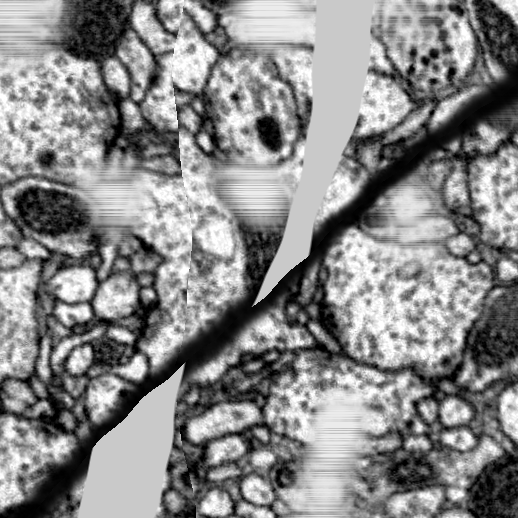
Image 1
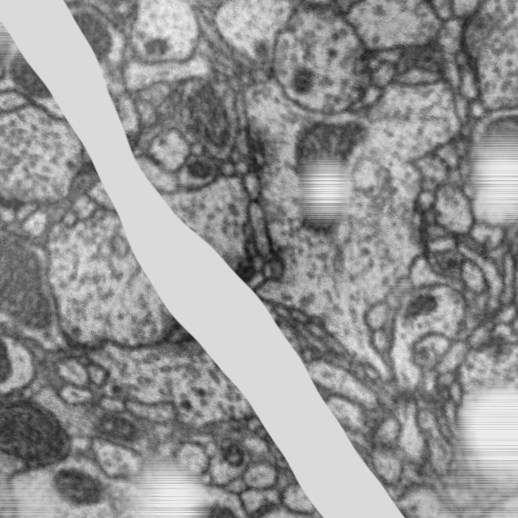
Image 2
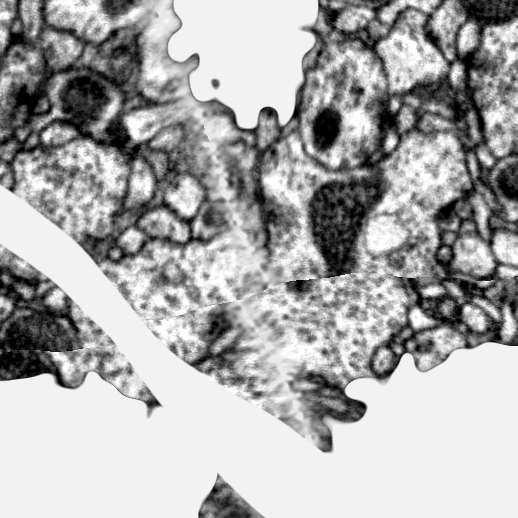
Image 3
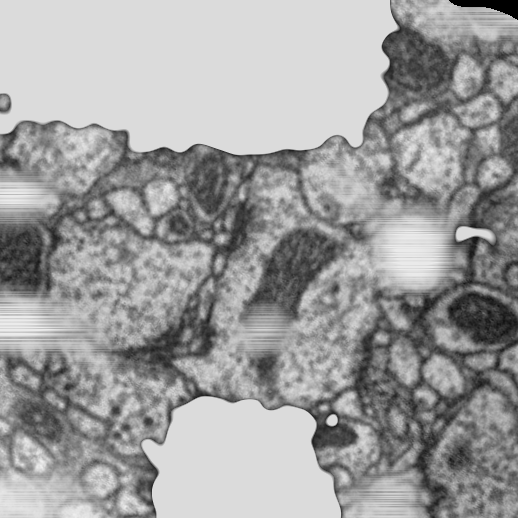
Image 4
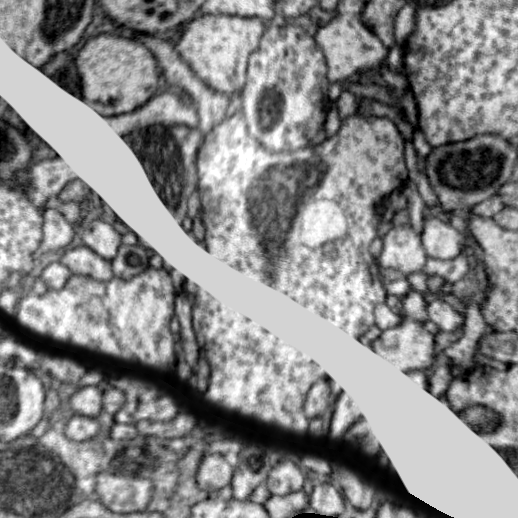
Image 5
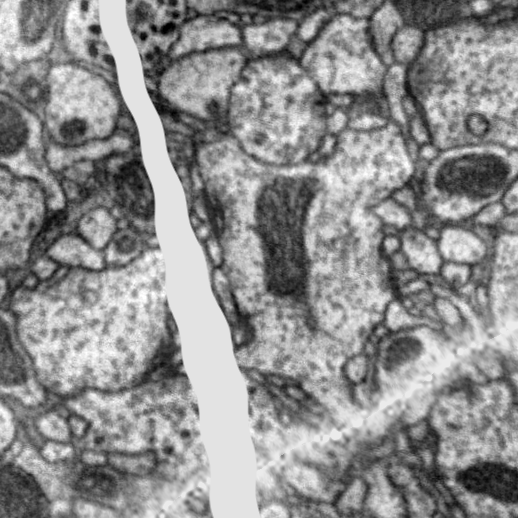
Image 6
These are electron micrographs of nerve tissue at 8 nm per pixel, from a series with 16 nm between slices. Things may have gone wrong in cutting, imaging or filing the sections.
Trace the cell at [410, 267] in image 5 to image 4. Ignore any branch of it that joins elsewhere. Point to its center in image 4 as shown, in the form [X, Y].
[404, 364]

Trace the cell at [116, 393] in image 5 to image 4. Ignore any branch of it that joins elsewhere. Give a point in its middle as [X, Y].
[55, 365]

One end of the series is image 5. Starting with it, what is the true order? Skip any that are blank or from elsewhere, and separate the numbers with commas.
5, 3, 1, 2, 6, 4

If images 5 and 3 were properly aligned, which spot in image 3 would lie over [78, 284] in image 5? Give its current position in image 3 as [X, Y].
[154, 247]

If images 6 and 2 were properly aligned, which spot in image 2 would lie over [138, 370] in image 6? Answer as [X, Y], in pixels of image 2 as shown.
[155, 329]

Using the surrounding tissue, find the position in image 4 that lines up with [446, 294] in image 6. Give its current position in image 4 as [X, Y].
[406, 410]

